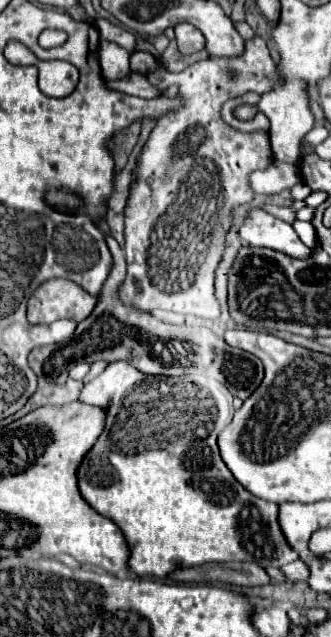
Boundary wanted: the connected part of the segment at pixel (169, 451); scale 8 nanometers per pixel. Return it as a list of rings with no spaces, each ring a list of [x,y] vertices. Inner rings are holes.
[[[111,362],[105,372],[83,386],[79,402],[99,406],[107,412],[103,432],[93,448],[83,456],[77,468],[77,486],[83,500],[95,508],[101,516],[113,520],[129,546],[129,570],[137,576],[155,576],[167,578],[169,572],[181,566],[197,566],[207,562],[255,562],[259,566],[273,566],[297,560],[297,554],[287,548],[285,538],[277,524],[277,504],[255,498],[249,494],[227,470],[219,456],[217,436],[233,418],[233,396],[223,384],[217,380],[207,384],[207,396],[215,400],[215,428],[199,440],[199,436],[191,436],[191,440],[179,440],[179,444],[171,444],[171,448],[139,448],[139,404],[143,400],[151,400],[151,396],[163,396],[163,392],[175,392],[175,388],[187,388],[187,384],[195,384],[195,376],[147,376],[133,368],[129,362]]]

